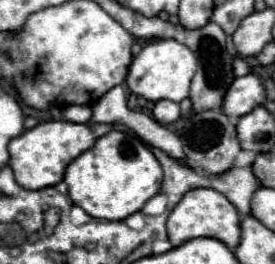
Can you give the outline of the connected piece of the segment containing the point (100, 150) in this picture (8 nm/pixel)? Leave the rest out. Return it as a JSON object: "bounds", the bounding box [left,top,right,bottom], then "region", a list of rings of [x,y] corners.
{"bounds":[64,129,162,221],"region":[[[114,129],[96,139],[92,149],[84,151],[66,167],[64,181],[72,203],[82,207],[90,217],[122,221],[140,211],[160,191],[162,167],[140,137]]]}

